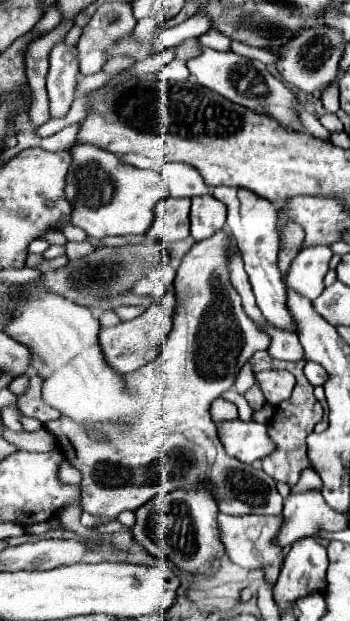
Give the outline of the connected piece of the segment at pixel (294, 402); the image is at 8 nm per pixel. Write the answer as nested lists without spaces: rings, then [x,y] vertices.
[[[257,352],[253,354],[251,358],[251,364],[255,366],[255,370],[271,370],[271,368],[285,368],[289,370],[295,378],[297,378],[297,384],[293,388],[293,394],[289,400],[281,402],[277,406],[277,412],[273,416],[273,420],[269,422],[267,430],[269,430],[269,436],[273,438],[273,442],[277,444],[277,450],[269,456],[269,458],[263,458],[261,464],[263,464],[263,470],[265,474],[269,474],[273,480],[277,482],[285,482],[289,486],[295,486],[297,480],[301,478],[301,472],[305,468],[313,468],[311,460],[309,460],[309,454],[307,454],[307,436],[313,432],[315,424],[323,420],[323,406],[319,404],[319,400],[313,396],[313,386],[309,384],[309,380],[305,378],[305,360],[299,360],[299,362],[283,362],[283,360],[273,360],[267,352]]]

